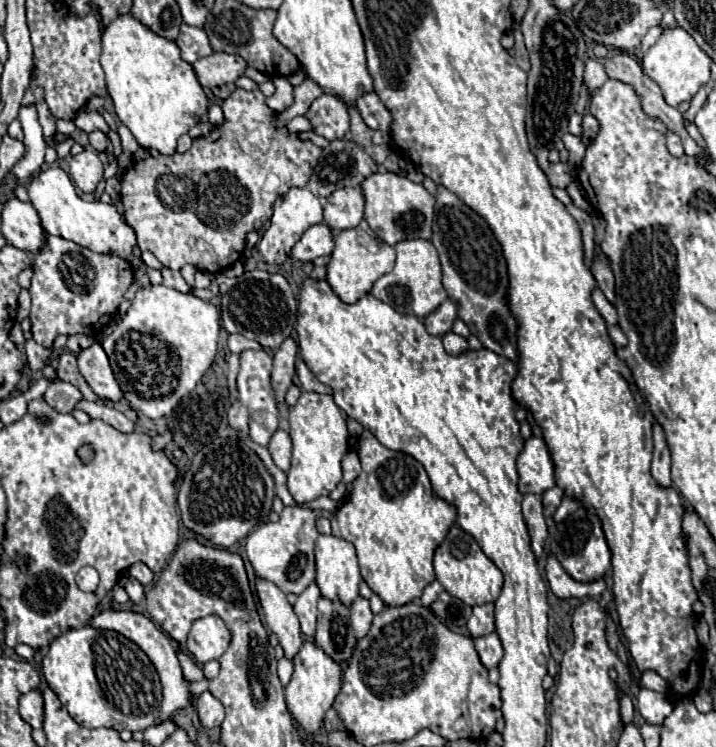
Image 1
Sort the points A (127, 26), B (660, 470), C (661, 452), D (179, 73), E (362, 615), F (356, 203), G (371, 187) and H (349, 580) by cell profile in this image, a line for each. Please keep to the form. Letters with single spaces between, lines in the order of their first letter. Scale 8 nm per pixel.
A D
B C
E
F
G
H

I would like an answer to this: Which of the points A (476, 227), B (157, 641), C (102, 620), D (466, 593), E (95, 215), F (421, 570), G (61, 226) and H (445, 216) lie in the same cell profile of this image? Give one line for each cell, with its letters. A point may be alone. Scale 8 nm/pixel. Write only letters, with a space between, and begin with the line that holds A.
A H
B C
D
E G
F

